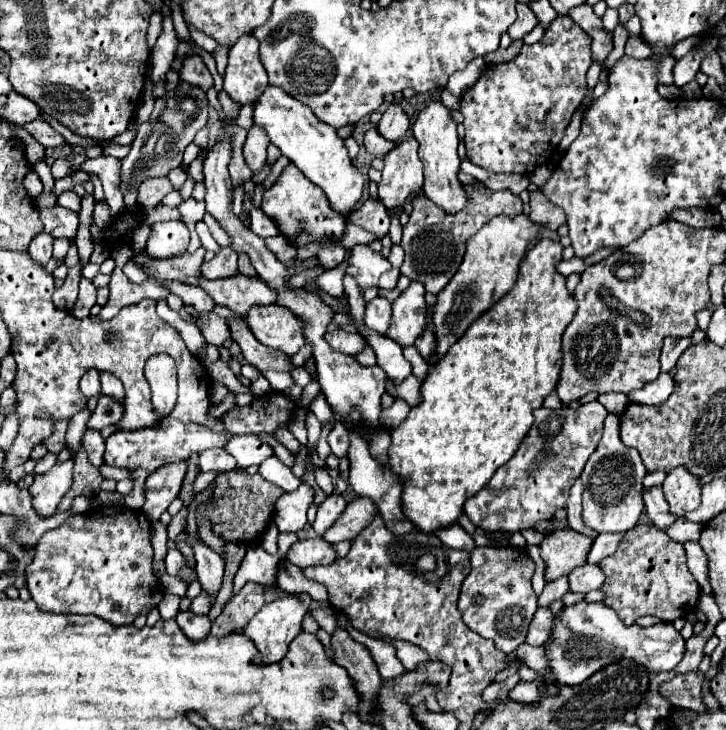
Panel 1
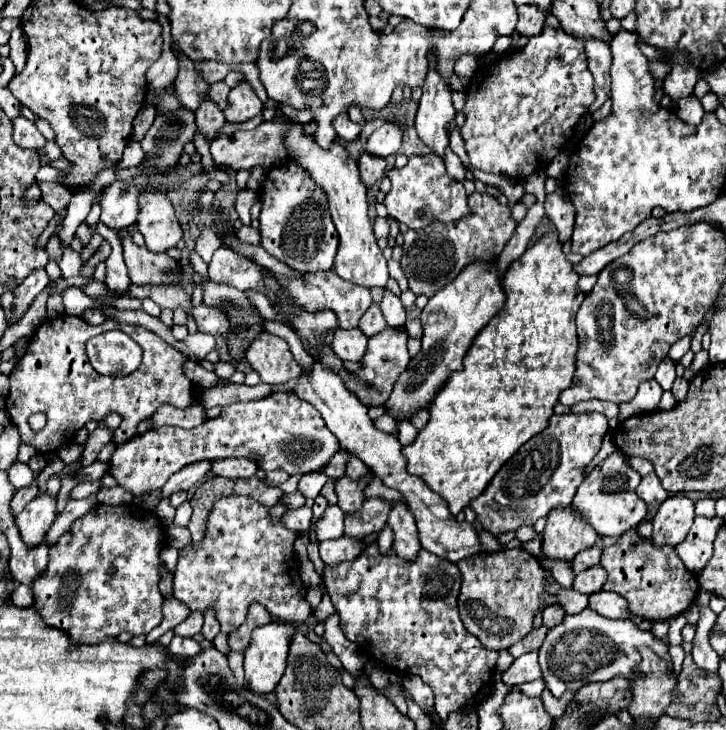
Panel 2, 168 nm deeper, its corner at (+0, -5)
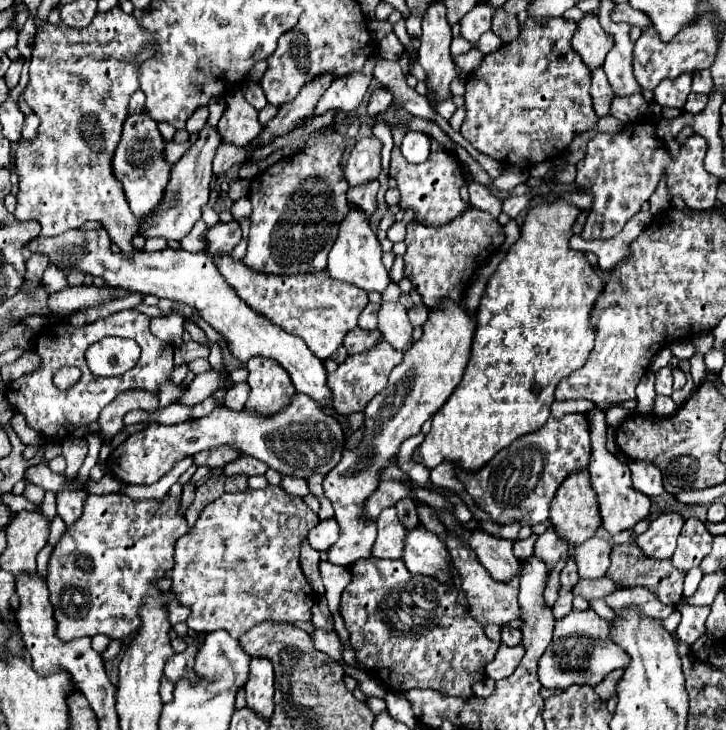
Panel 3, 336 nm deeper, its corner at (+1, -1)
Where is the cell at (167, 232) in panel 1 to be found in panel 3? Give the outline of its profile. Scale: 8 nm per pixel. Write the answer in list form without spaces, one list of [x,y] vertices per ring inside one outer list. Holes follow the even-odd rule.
[[[135,113],[127,117],[119,149],[113,157],[113,169],[115,177],[123,181],[123,191],[127,193],[129,207],[141,223],[159,207],[169,181],[169,165],[163,161],[163,145],[165,143],[157,123],[147,113]]]

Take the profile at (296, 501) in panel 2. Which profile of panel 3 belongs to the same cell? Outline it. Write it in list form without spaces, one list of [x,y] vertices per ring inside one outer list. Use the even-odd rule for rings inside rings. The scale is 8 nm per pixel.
[[[269,485],[261,491],[247,489],[243,493],[223,493],[219,499],[211,501],[191,533],[183,535],[175,545],[171,591],[179,603],[191,609],[187,619],[189,629],[199,633],[225,629],[237,639],[265,619],[283,623],[311,621],[311,585],[299,565],[299,547],[317,521],[319,517],[309,507],[305,509],[303,497],[293,497],[279,485]]]

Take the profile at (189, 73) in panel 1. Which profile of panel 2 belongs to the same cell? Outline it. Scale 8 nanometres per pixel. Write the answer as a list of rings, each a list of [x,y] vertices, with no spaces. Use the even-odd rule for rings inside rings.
[[[208,97],[202,101],[200,109],[196,111],[196,127],[206,137],[206,141],[214,141],[218,135],[222,135],[224,127],[224,113],[222,109],[212,103]]]

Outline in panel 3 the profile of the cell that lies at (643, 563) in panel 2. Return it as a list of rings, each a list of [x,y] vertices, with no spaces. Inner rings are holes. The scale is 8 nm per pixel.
[[[623,543],[623,545],[613,547],[613,551],[611,551],[611,567],[609,567],[605,577],[615,581],[621,589],[645,587],[665,605],[677,605],[683,599],[685,571],[675,569],[669,559],[651,559],[651,557],[647,557],[635,543]]]

